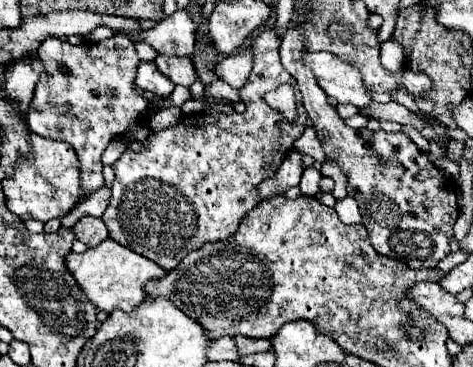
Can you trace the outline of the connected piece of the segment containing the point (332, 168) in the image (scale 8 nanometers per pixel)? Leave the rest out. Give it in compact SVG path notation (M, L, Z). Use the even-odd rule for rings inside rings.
M332 159L324 161L324 163L322 163L320 173L322 173L324 177L334 179L336 187L334 187L332 195L334 195L338 201L340 201L340 199L344 199L344 197L348 195L348 191L346 191L346 189L348 189L348 175L346 175L346 171L344 171L336 161L332 161Z

